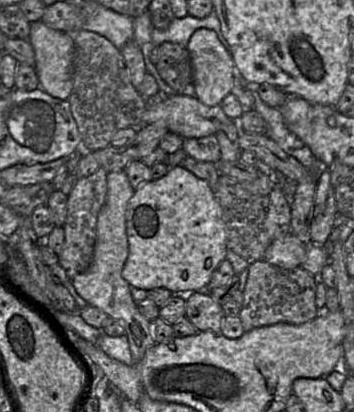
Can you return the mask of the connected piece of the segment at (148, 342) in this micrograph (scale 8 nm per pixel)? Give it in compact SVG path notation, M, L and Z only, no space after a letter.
M124 170L112 171L107 174L107 196L101 208L96 225L96 243L92 261L88 269L76 275L71 282L88 305L105 312L109 317L120 320L128 337L130 351L134 363L141 361L147 349L154 346L155 340L151 331L151 321L148 321L138 310L129 283L123 279L122 270L129 254L126 233L128 203L134 195L132 187Z

